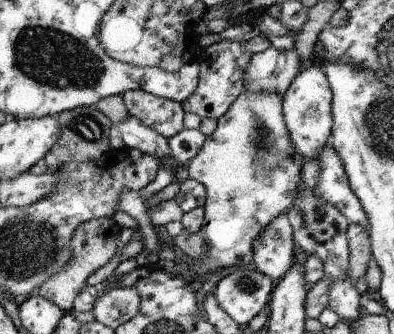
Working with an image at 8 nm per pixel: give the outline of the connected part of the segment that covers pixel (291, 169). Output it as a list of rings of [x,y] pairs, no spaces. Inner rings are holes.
[[[243,91],[239,94],[237,100],[234,101],[234,104],[231,105],[229,111],[225,116],[221,116],[218,119],[217,127],[215,131],[209,136],[205,138],[203,147],[201,151],[188,163],[187,171],[189,173],[189,178],[195,179],[195,181],[199,181],[205,186],[206,189],[206,202],[204,203],[205,209],[205,225],[201,231],[204,233],[204,238],[206,239],[206,244],[209,249],[206,250],[206,256],[202,259],[202,261],[195,261],[194,270],[195,276],[198,277],[202,273],[211,272],[215,269],[219,269],[222,267],[246,267],[253,262],[253,252],[254,252],[254,241],[259,239],[262,235],[262,231],[266,229],[267,225],[269,225],[277,216],[280,216],[282,213],[287,213],[290,207],[294,204],[294,199],[297,197],[297,189],[300,185],[300,181],[302,179],[302,166],[303,161],[302,157],[295,151],[294,142],[291,141],[290,132],[286,126],[286,120],[283,115],[283,106],[282,106],[282,97],[275,92],[271,92],[270,94],[254,94],[251,92]]]

